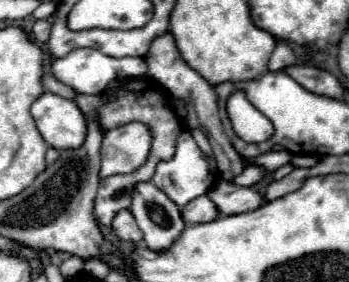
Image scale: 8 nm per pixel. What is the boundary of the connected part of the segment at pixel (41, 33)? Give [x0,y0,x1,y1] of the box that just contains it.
[31,20,51,42]

